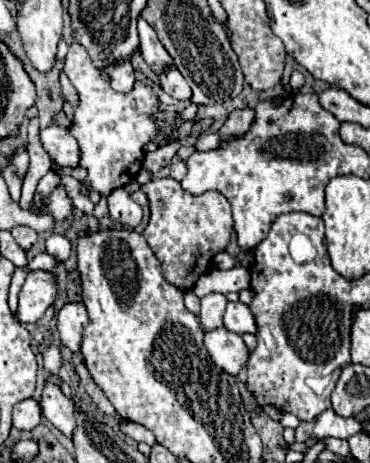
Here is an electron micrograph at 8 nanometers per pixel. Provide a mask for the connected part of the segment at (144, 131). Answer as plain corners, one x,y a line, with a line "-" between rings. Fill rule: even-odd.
80,42
70,44
64,64
80,98
78,106
74,106
70,134
80,146
78,166
88,170
88,176
82,180
82,194
88,196
90,190
96,190
102,196
108,196
114,188
122,188
136,180
144,160
144,146
164,128
164,122
154,118
158,114
158,98
152,86
144,80
136,80
128,94
114,92

